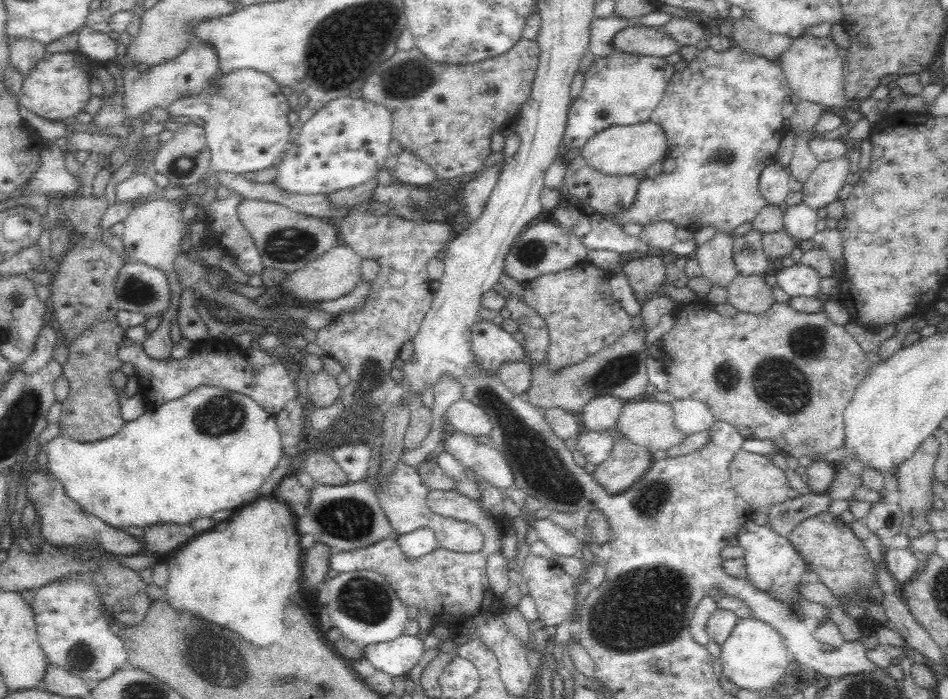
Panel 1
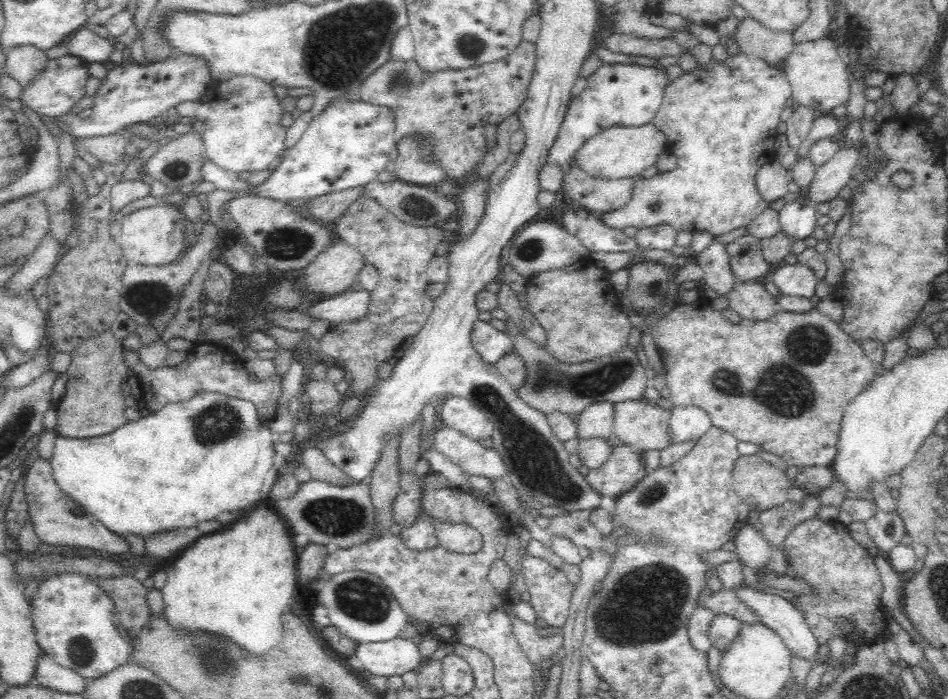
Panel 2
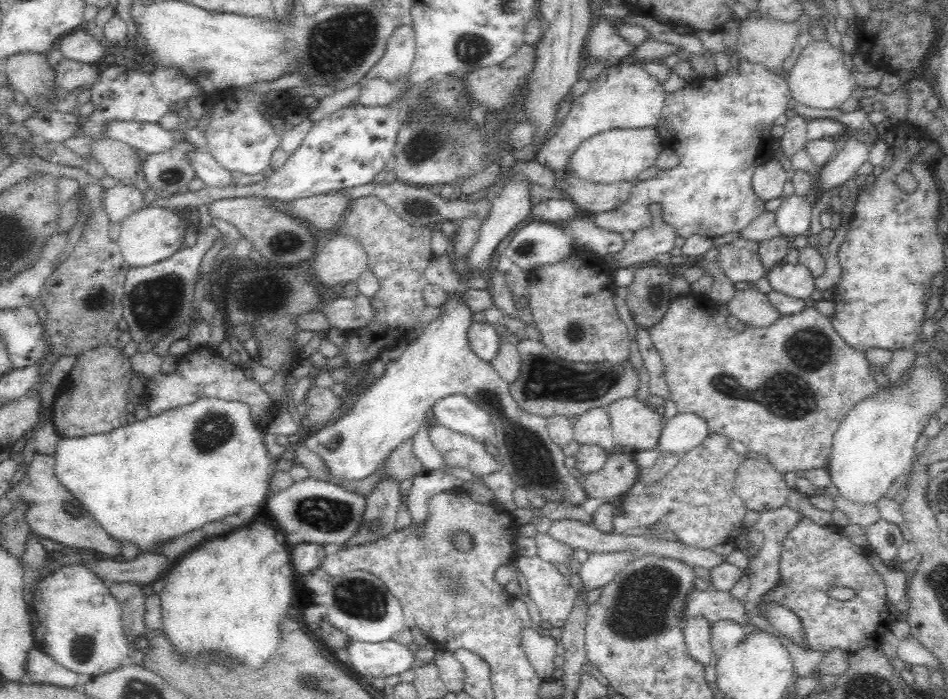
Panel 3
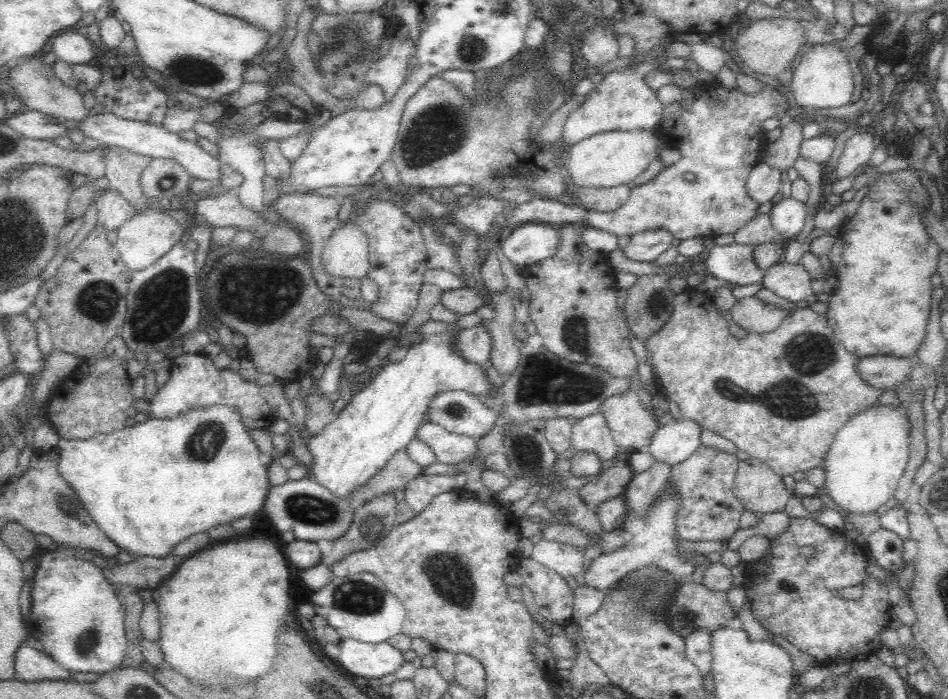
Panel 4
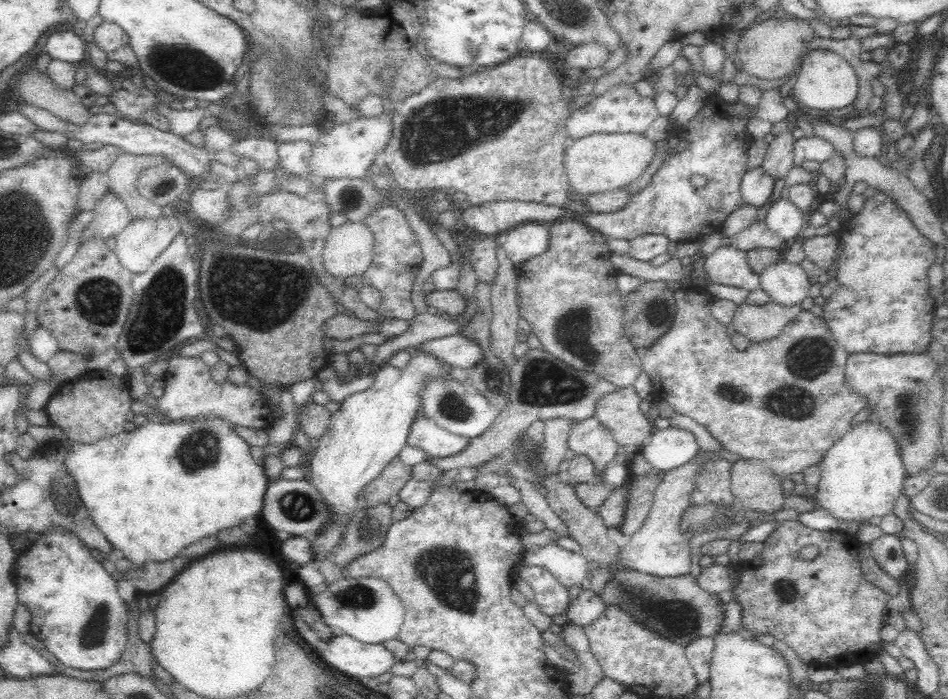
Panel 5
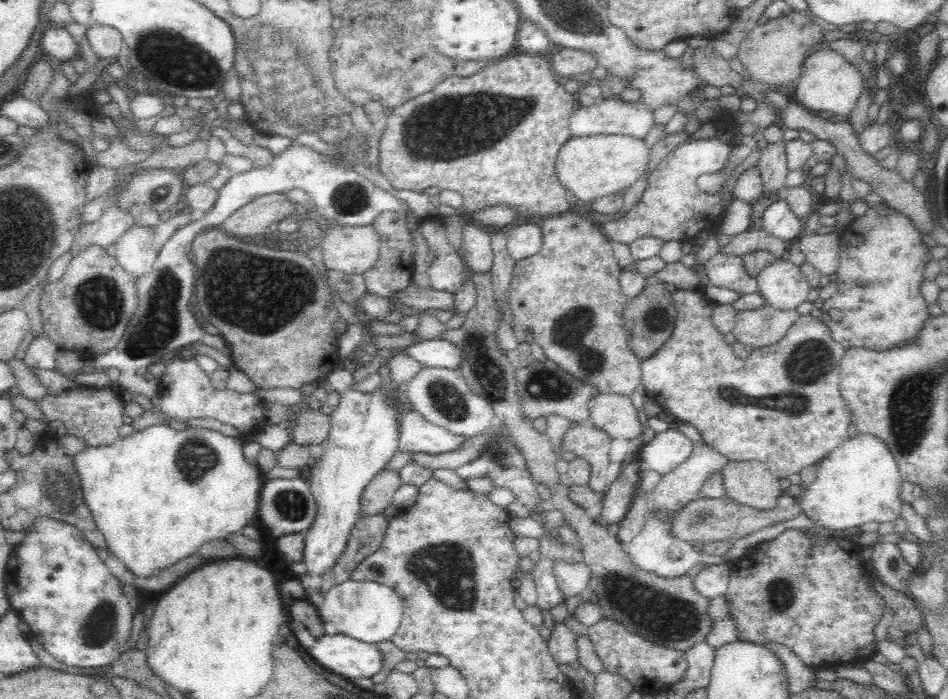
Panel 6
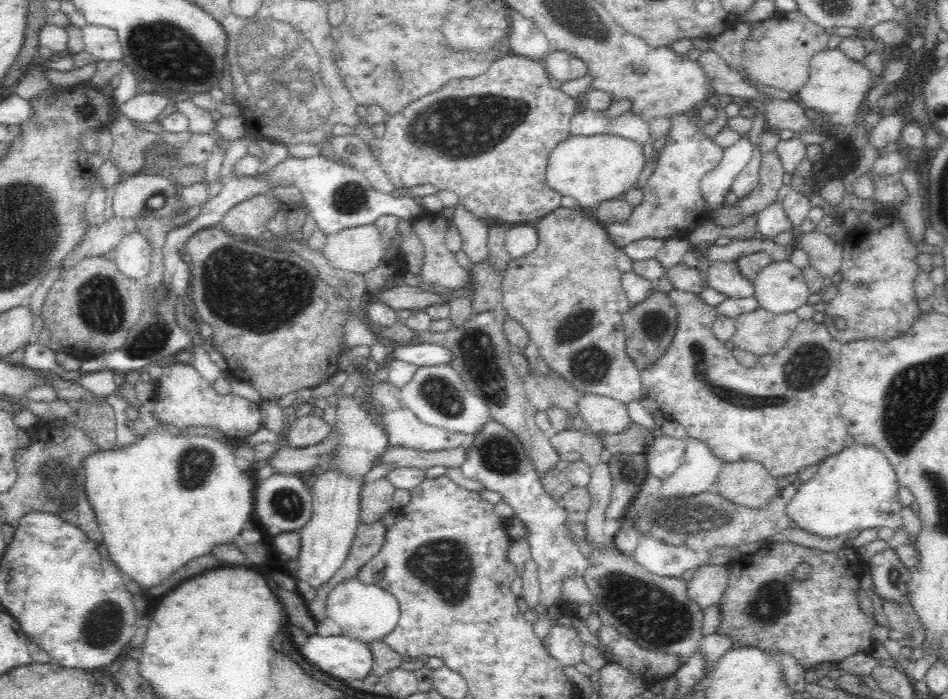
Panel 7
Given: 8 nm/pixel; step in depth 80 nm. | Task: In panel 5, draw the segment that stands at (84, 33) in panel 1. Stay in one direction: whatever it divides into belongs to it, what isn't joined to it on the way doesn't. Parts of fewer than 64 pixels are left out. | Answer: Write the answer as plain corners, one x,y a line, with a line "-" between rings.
68,30
48,36
42,52
48,53
52,59
81,64
87,61
87,49
83,38
73,30

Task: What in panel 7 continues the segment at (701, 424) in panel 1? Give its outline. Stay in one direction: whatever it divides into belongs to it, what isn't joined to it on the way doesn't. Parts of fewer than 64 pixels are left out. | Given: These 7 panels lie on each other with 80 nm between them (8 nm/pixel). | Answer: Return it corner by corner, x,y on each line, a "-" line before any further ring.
656,433
646,452
648,474
662,482
672,476
682,463
685,452
685,439
671,438

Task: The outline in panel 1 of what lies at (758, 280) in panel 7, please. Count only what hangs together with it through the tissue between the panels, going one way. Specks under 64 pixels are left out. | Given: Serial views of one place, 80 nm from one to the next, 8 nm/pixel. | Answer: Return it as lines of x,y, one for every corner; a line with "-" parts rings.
797,262
794,266
772,270
776,276
776,284
788,296
815,297
819,293
820,275
811,266

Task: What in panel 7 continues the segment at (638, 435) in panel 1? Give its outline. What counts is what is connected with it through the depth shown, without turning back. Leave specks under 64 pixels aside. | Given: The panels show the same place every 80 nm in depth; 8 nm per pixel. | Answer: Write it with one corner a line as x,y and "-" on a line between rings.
584,393
576,400
576,405
587,430
594,433
614,434
633,424
628,417
627,405
612,398

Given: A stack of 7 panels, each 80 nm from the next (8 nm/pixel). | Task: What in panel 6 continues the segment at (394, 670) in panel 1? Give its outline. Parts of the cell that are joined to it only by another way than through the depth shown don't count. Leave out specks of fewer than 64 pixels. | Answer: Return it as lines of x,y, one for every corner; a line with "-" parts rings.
340,633
318,636
308,654
314,660
311,664
317,662
344,678
369,680
382,668
382,655
376,645

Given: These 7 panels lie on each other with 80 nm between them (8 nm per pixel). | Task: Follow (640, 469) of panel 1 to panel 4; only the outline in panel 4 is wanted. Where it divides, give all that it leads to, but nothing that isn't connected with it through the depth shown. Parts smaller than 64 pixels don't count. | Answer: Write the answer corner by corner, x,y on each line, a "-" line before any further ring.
628,461
619,462
619,466
618,476
616,476
617,470
614,468
601,470
595,478
576,490
586,506
592,504
598,507
602,502
625,493
634,473

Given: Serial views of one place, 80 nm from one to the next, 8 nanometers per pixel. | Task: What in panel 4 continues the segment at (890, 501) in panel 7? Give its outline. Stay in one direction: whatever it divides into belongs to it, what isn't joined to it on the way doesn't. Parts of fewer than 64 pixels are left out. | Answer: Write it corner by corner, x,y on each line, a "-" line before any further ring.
901,405
866,407
838,431
822,464
828,498
845,514
874,514
894,498
909,461
908,417

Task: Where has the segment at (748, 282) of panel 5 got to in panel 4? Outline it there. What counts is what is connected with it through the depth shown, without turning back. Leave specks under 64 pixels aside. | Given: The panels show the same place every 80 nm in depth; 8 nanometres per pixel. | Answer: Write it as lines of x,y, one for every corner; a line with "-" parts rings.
742,244
715,245
702,257
703,271
728,284
748,286
760,283
764,271
754,263
755,246

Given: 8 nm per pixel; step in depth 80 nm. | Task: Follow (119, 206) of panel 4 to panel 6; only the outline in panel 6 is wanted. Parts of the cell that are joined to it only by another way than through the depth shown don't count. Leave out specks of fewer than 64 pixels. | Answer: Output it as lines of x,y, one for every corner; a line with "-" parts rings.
114,203
110,208
103,210
100,220
83,224
79,228
76,240
69,251
71,258
90,246
100,246
109,250
134,224
133,216

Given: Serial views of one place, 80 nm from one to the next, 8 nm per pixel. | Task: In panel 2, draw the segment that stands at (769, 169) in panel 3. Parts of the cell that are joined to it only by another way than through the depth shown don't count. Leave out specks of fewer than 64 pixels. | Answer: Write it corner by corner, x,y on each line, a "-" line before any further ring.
772,157
761,162
755,176
756,190
769,203
782,198
788,192
788,169
782,167
780,161

